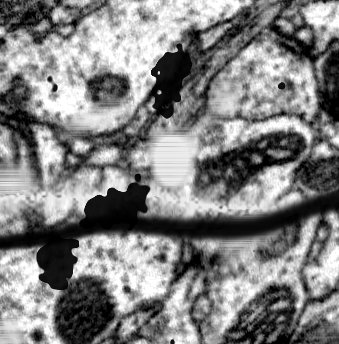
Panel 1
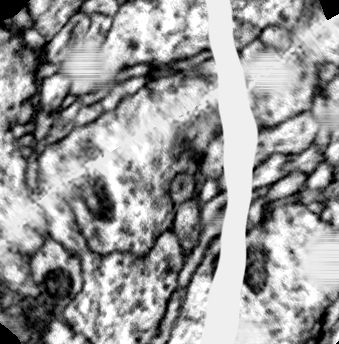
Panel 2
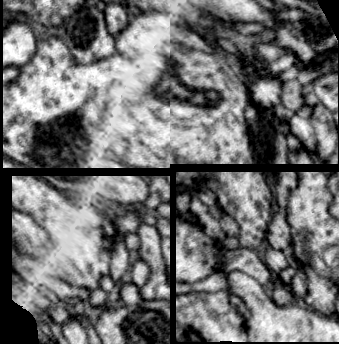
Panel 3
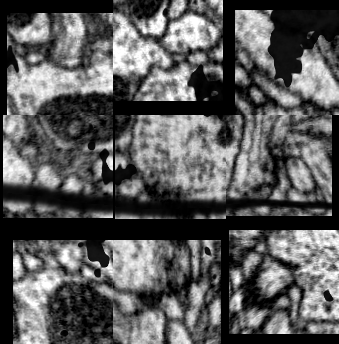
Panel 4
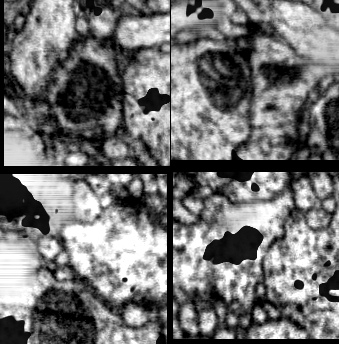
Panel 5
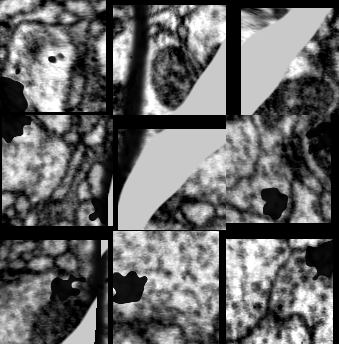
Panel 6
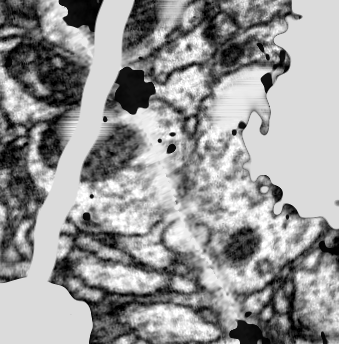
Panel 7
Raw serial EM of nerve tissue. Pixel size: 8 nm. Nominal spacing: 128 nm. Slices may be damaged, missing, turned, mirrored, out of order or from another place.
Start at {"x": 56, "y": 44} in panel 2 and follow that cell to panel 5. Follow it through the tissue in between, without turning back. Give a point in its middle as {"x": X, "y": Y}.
{"x": 316, "y": 219}

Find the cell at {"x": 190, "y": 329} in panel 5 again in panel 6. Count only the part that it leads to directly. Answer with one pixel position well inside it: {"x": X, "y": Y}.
{"x": 165, "y": 339}

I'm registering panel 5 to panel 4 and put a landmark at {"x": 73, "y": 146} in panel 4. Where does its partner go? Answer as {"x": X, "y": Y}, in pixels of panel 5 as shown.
{"x": 72, "y": 127}

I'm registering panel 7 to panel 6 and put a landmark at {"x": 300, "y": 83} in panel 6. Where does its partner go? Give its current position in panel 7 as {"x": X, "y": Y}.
{"x": 39, "y": 81}

